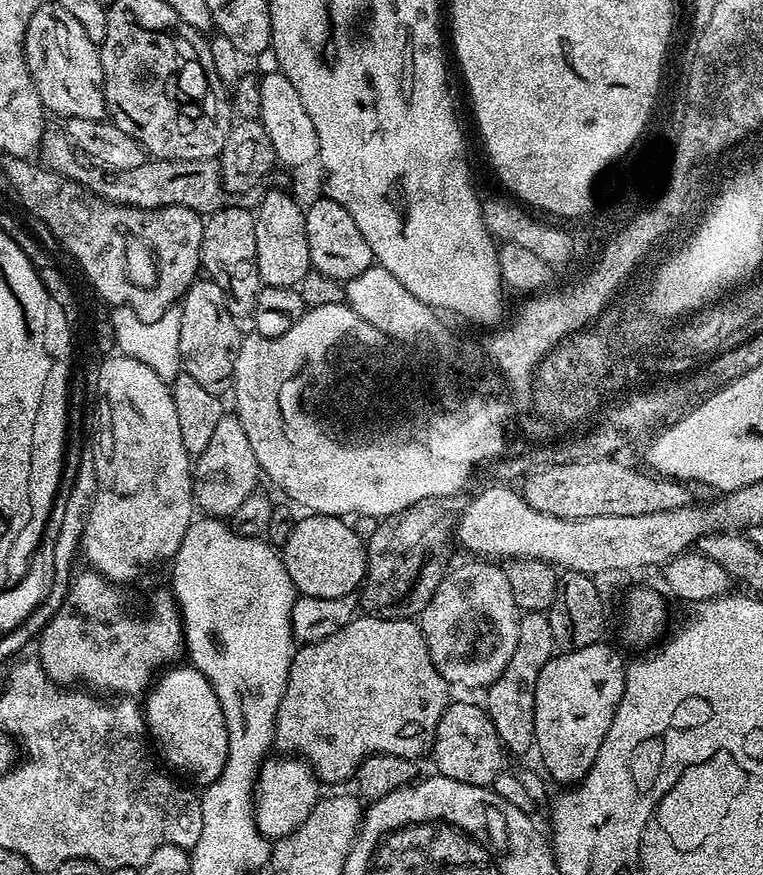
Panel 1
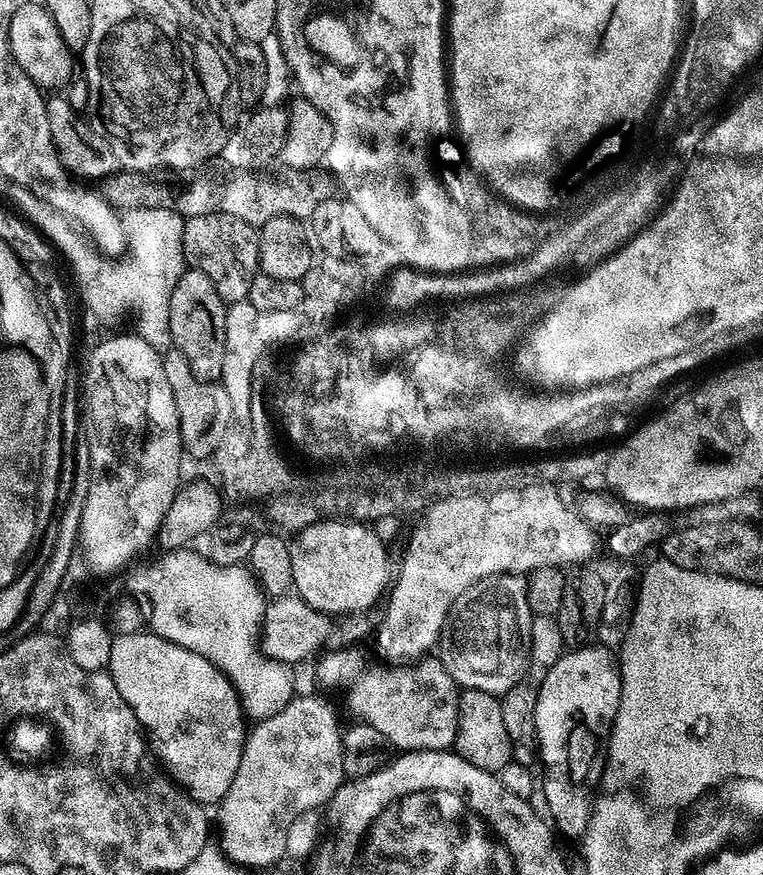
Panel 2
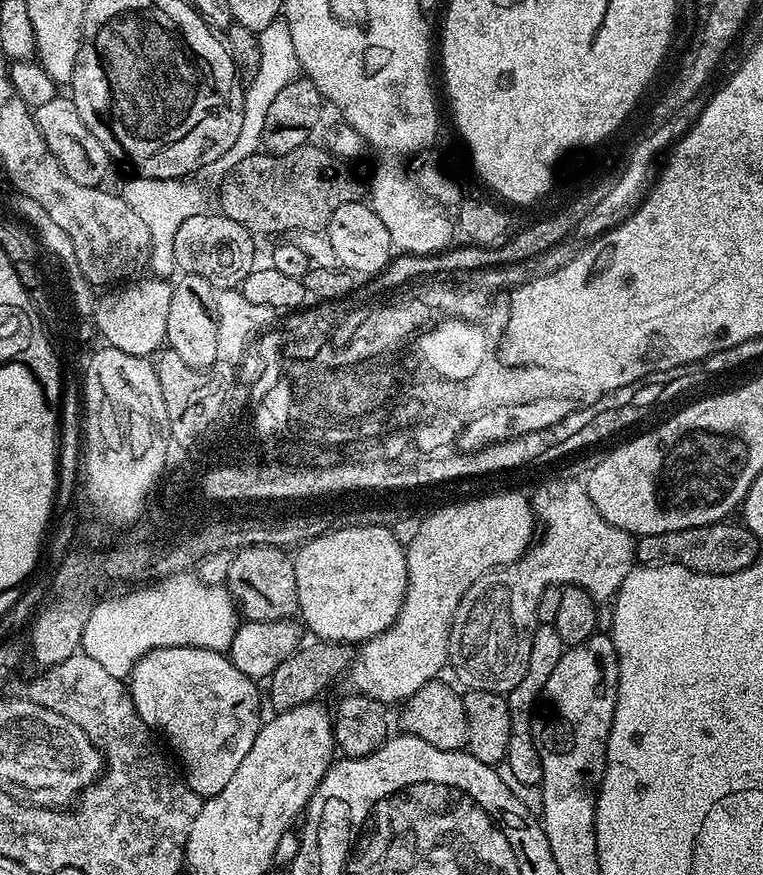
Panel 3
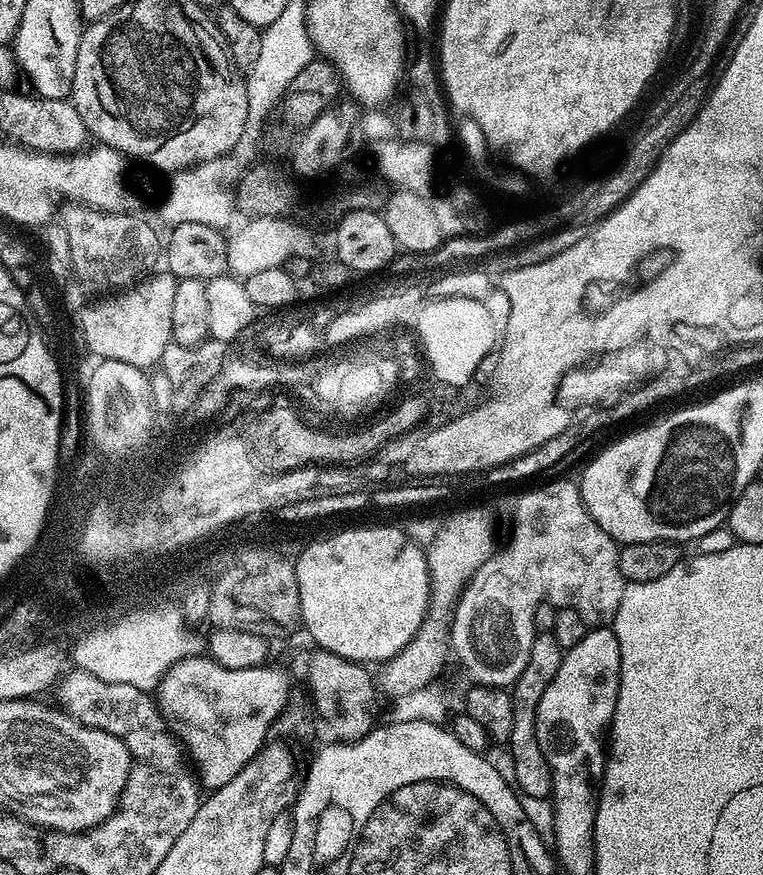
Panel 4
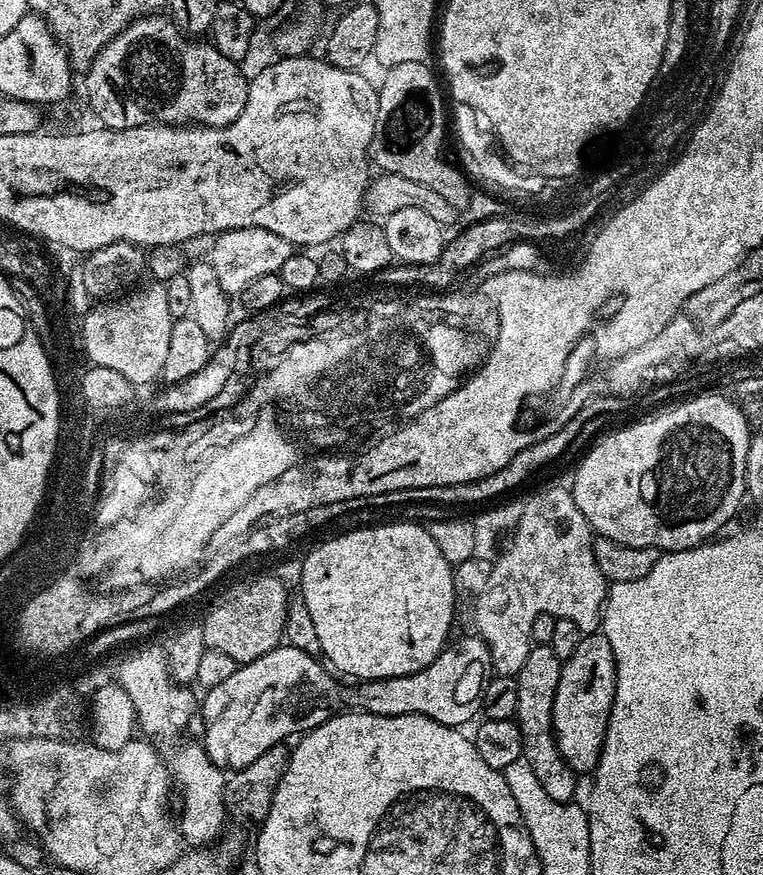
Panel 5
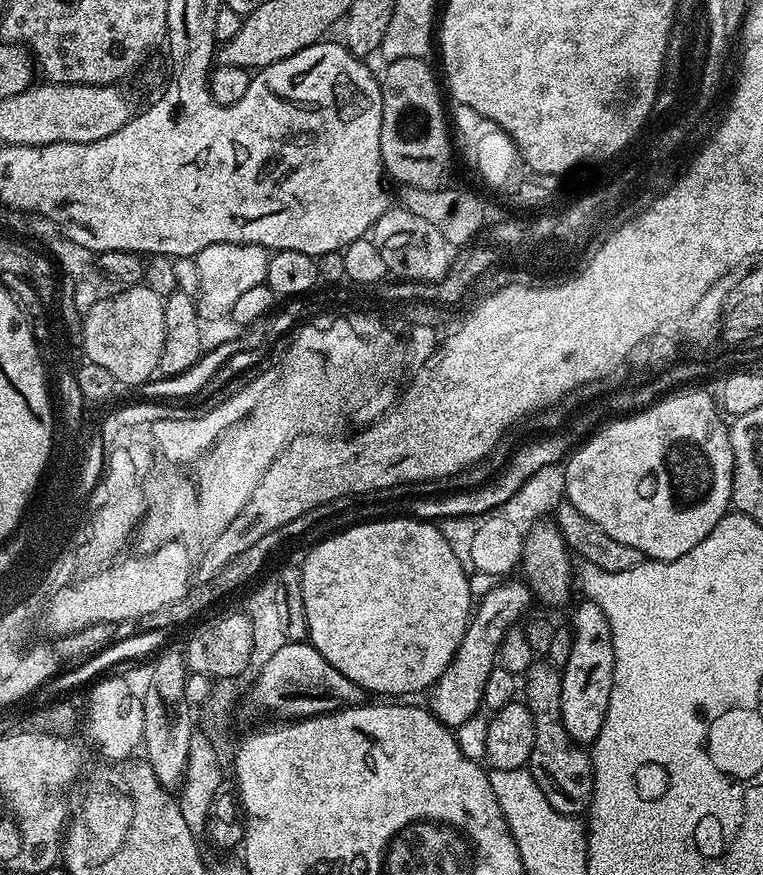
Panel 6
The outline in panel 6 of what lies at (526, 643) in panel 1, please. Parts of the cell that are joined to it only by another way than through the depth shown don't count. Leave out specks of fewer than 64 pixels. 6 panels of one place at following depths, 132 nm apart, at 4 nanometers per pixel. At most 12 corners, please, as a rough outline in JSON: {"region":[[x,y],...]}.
{"region":[[533,659],[522,700],[534,714],[526,765],[546,802],[592,805],[592,757],[562,722],[562,672]]}

